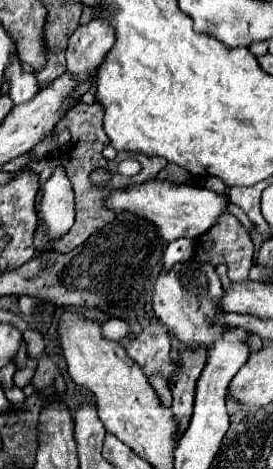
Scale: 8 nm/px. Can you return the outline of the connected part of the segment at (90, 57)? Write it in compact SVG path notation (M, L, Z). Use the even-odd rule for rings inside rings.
M92 19L90 23L78 27L70 37L66 49L66 63L68 71L80 79L76 95L84 95L88 91L90 83L86 79L114 47L114 33L116 31L112 31L112 25L106 19Z

